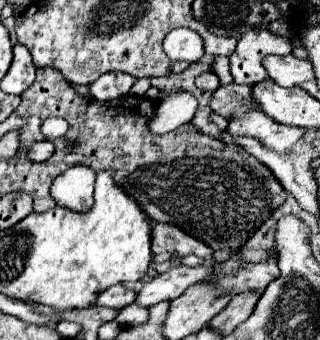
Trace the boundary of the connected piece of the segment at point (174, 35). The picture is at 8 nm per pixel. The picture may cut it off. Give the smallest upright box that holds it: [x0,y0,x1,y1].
[164,28,204,62]

